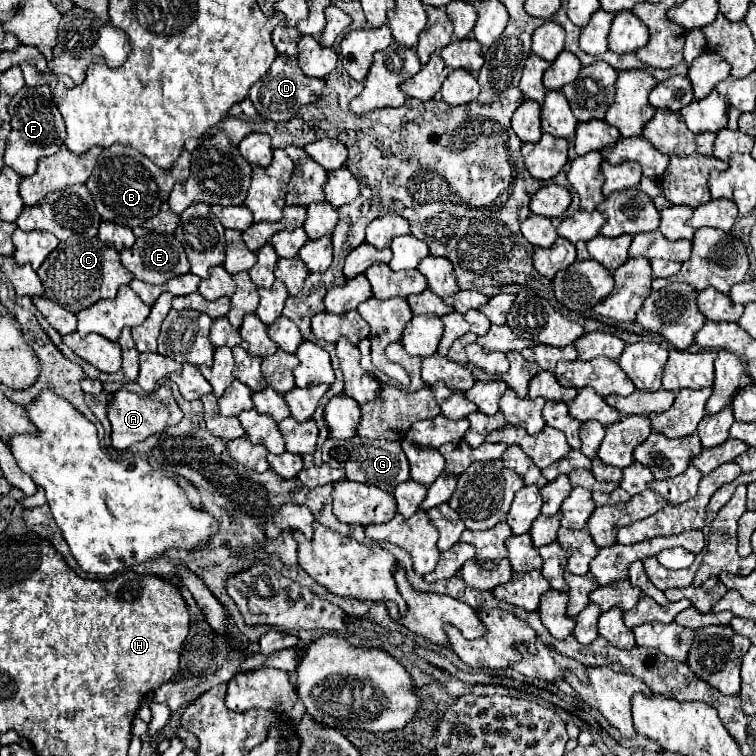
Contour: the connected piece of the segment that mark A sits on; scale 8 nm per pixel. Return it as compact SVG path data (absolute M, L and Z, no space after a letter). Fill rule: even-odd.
M162 385L152 395L146 395L146 397L140 397L136 393L122 389L112 397L112 401L108 405L108 419L112 423L112 447L122 451L138 441L144 441L156 433L162 433L168 425L180 423L182 411L180 411L178 403L174 401L172 389L168 385Z

